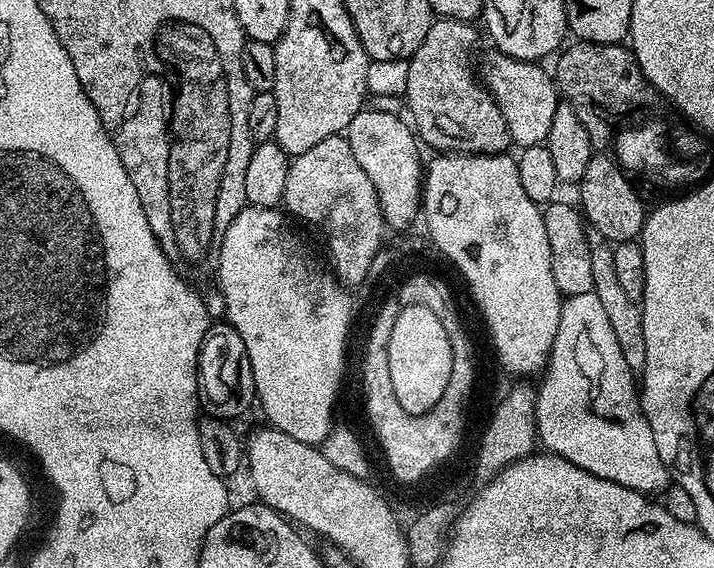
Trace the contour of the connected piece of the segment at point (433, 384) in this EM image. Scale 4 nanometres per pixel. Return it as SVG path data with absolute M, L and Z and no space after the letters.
M406 305L397 314L397 321L390 333L389 340L390 382L394 382L394 394L402 406L411 416L423 416L439 402L446 386L450 382L451 348L438 316L423 306Z

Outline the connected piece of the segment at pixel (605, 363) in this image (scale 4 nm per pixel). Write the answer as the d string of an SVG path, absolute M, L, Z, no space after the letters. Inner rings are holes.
M595 292L569 296L561 303L558 334L554 338L548 367L542 379L540 392L538 388L535 393L536 434L539 443L545 444L548 447L545 449L551 455L566 458L574 462L574 466L598 478L618 482L618 486L626 486L635 492L663 493L670 483L668 468L658 454L658 446L654 446L654 434L644 416L638 395L637 377L626 364L626 359L622 358L621 347L614 336L609 317ZM552 424L572 424L572 428L564 428L564 432L552 432Z

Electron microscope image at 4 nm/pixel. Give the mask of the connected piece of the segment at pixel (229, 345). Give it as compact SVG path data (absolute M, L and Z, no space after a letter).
M220 323L204 337L200 357L196 359L198 395L207 415L232 422L235 416L242 415L251 404L257 403L257 394L254 374L250 370L250 358L246 354L246 342L242 342L238 330L234 330L231 324Z

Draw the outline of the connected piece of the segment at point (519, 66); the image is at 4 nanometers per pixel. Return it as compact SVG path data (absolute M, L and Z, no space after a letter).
M492 50L484 60L482 83L496 100L498 110L502 110L502 118L506 118L506 126L510 130L513 145L520 148L545 143L550 132L550 122L554 122L558 89L553 77L549 73L547 76L540 67L539 63L516 60L499 50Z

